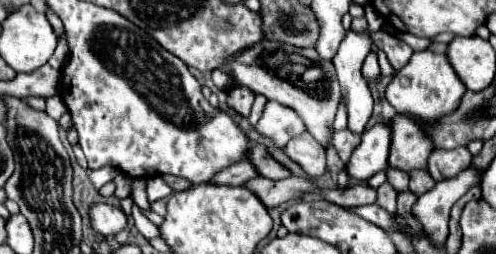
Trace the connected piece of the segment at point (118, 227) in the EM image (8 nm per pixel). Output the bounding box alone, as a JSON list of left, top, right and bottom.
[88,203,128,237]

